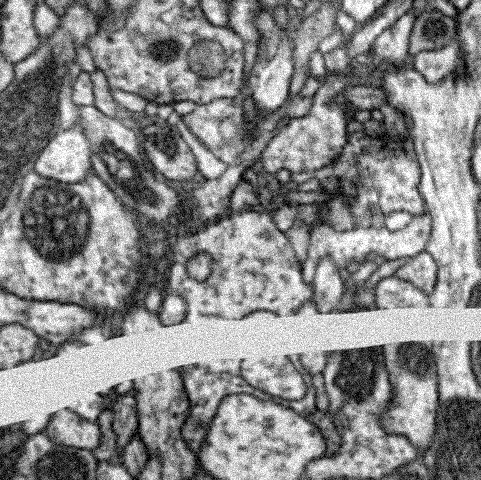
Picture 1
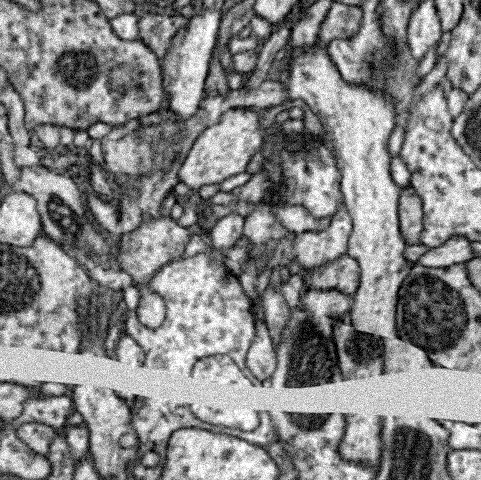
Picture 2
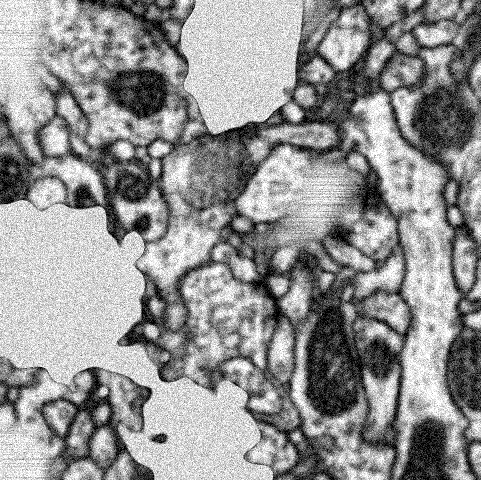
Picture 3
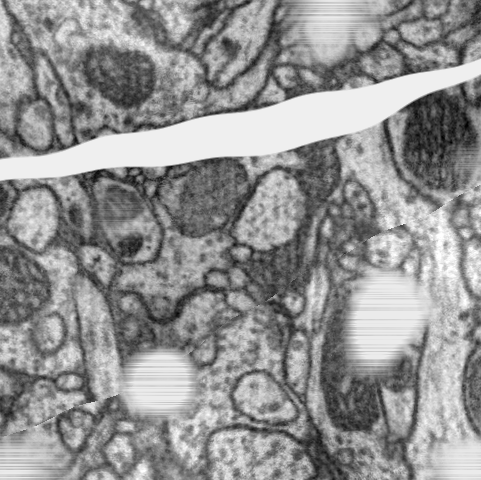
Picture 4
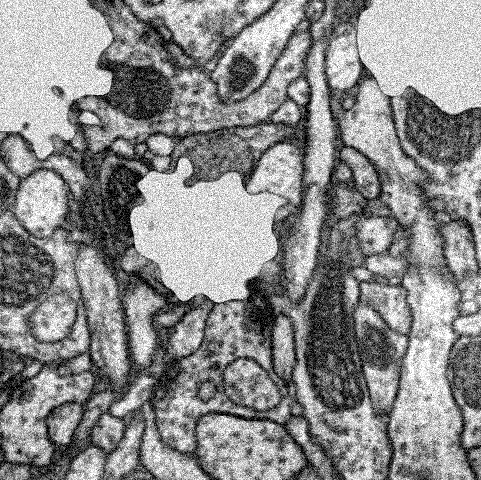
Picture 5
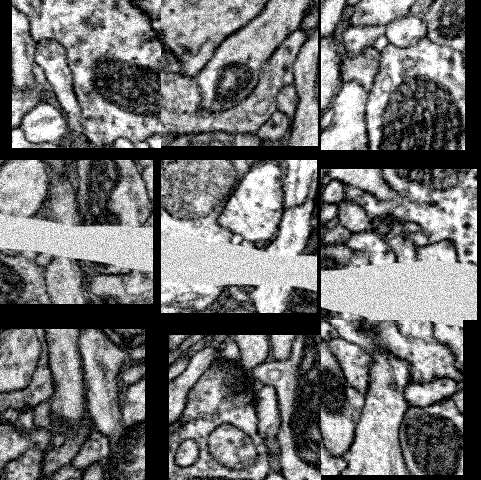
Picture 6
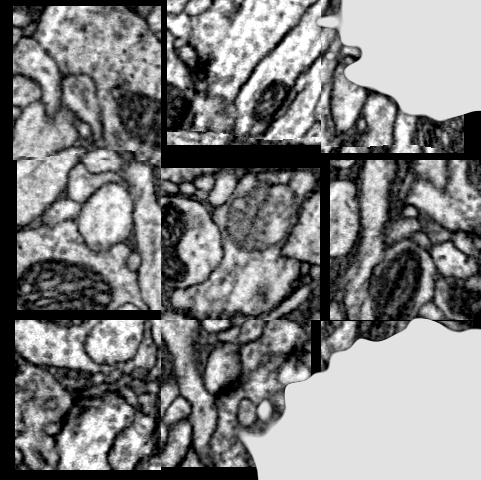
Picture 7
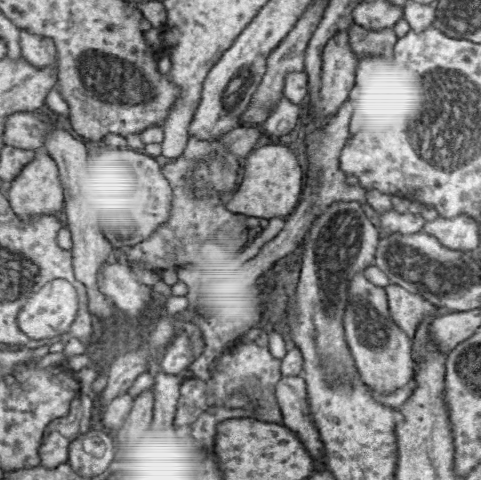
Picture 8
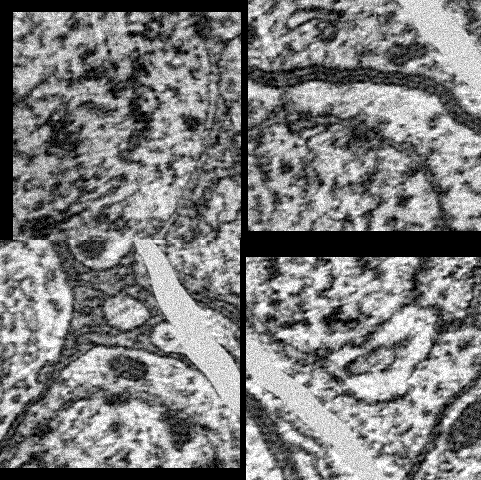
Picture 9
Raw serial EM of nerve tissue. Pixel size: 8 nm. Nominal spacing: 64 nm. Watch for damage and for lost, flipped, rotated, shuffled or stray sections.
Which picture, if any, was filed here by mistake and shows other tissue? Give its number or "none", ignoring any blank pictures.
9

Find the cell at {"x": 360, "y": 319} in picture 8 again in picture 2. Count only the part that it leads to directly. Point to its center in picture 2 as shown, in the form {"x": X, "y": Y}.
{"x": 359, "y": 344}

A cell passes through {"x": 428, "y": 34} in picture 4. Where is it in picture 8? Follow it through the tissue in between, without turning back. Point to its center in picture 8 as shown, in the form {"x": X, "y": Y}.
{"x": 420, "y": 16}

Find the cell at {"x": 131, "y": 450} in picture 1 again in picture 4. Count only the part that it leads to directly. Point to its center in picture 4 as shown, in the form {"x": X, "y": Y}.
{"x": 120, "y": 453}

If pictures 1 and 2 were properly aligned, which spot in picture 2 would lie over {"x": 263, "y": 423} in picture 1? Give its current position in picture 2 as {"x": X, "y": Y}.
{"x": 213, "y": 454}

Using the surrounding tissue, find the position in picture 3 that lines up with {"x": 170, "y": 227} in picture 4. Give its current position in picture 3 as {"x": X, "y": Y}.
{"x": 176, "y": 205}

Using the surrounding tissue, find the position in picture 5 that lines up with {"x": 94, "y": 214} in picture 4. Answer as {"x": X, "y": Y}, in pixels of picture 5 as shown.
{"x": 102, "y": 199}

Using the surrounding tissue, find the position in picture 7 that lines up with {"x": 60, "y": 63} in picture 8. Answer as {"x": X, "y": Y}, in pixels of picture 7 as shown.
{"x": 97, "y": 102}

